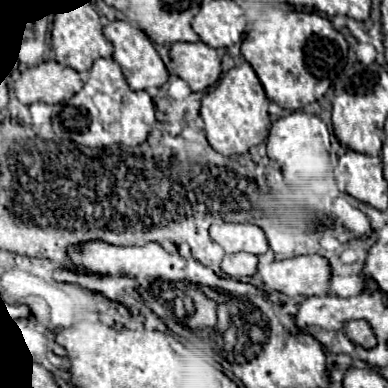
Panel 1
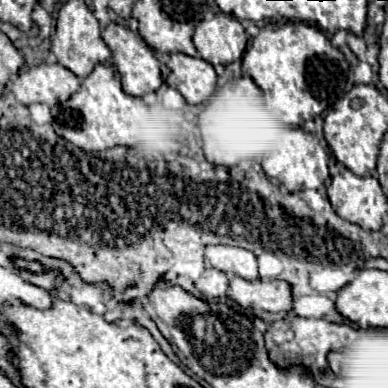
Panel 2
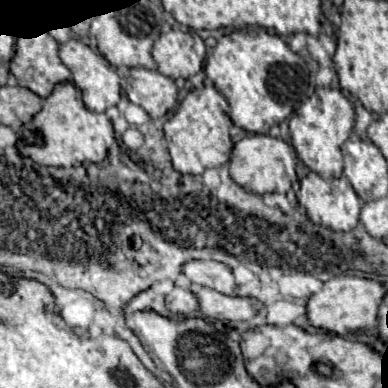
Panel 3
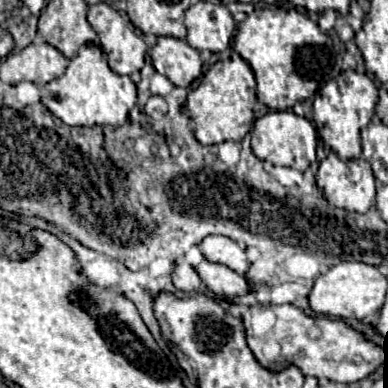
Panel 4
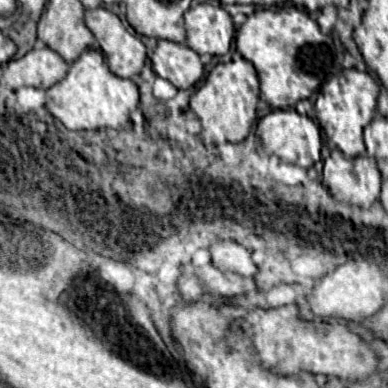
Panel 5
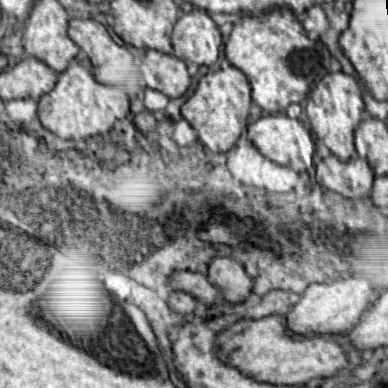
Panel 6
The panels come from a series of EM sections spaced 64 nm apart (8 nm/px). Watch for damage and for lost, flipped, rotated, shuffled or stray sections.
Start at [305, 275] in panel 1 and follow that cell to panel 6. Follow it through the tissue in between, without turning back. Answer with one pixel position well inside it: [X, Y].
[197, 286]

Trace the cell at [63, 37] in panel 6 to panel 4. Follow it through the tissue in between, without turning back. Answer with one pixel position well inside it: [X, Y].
[64, 24]

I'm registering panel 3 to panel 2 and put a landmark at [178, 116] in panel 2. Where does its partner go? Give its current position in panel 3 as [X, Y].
[142, 131]

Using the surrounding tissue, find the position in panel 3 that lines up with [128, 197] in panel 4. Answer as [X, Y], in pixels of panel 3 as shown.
[112, 230]

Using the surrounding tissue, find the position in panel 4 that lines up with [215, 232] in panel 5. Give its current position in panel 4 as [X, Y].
[209, 230]

